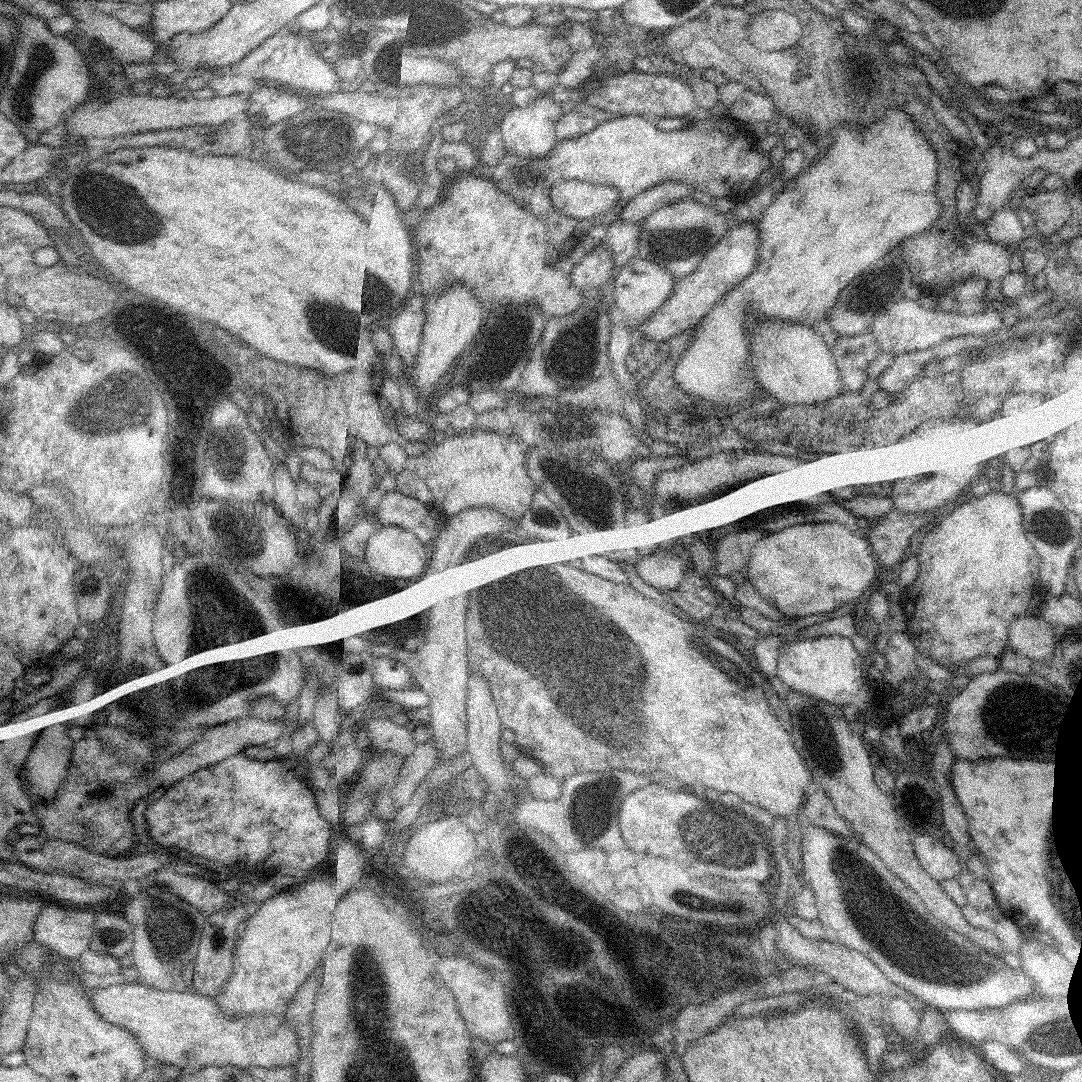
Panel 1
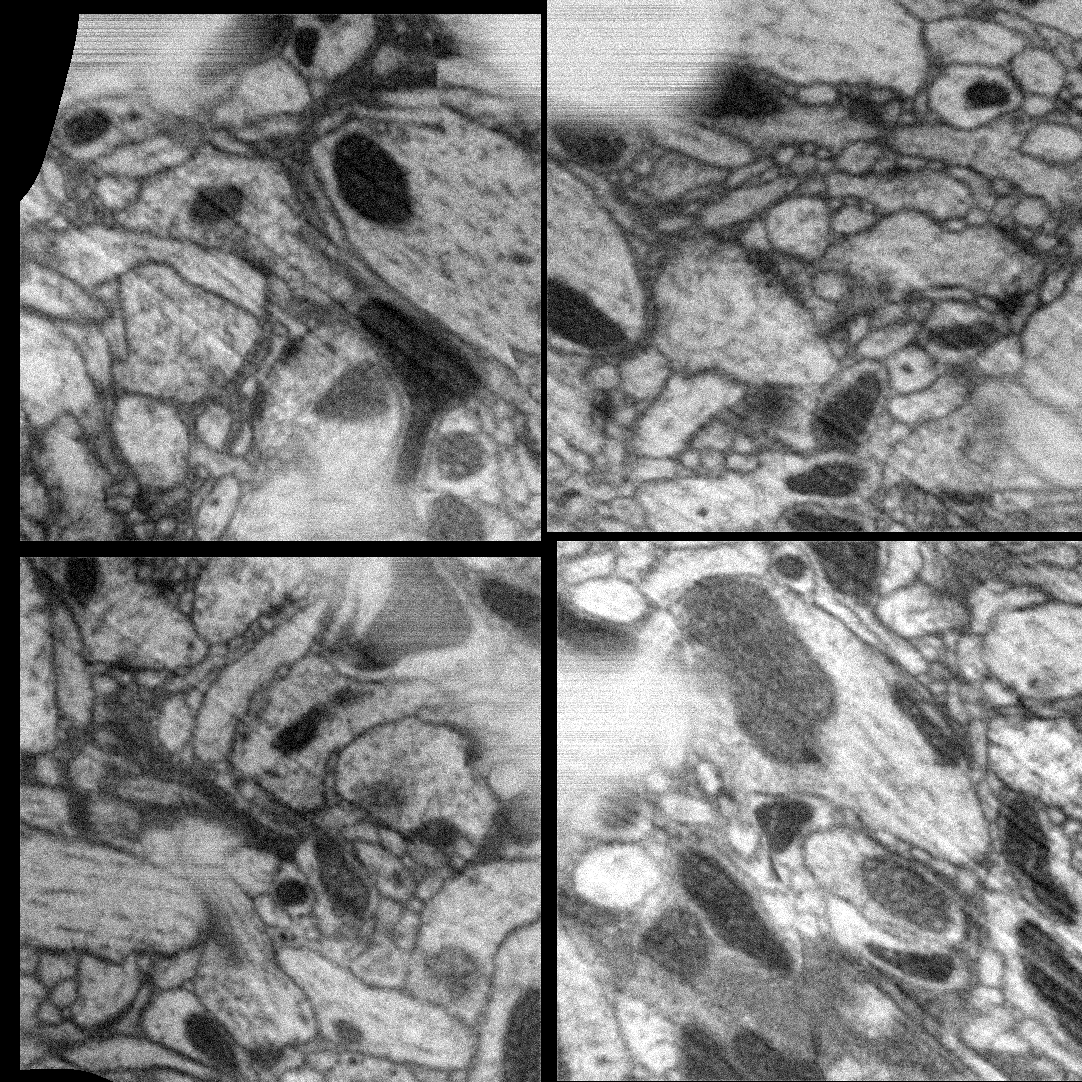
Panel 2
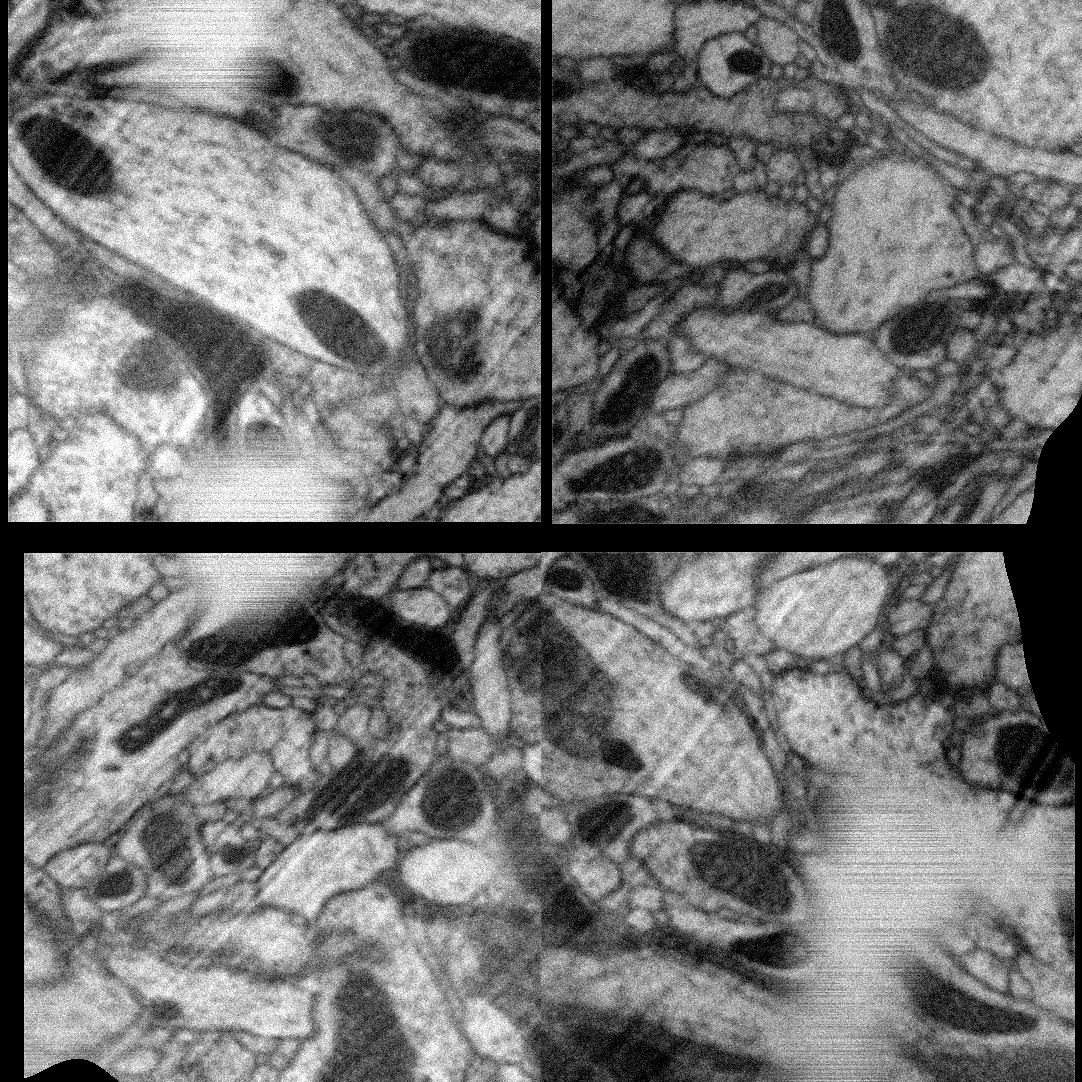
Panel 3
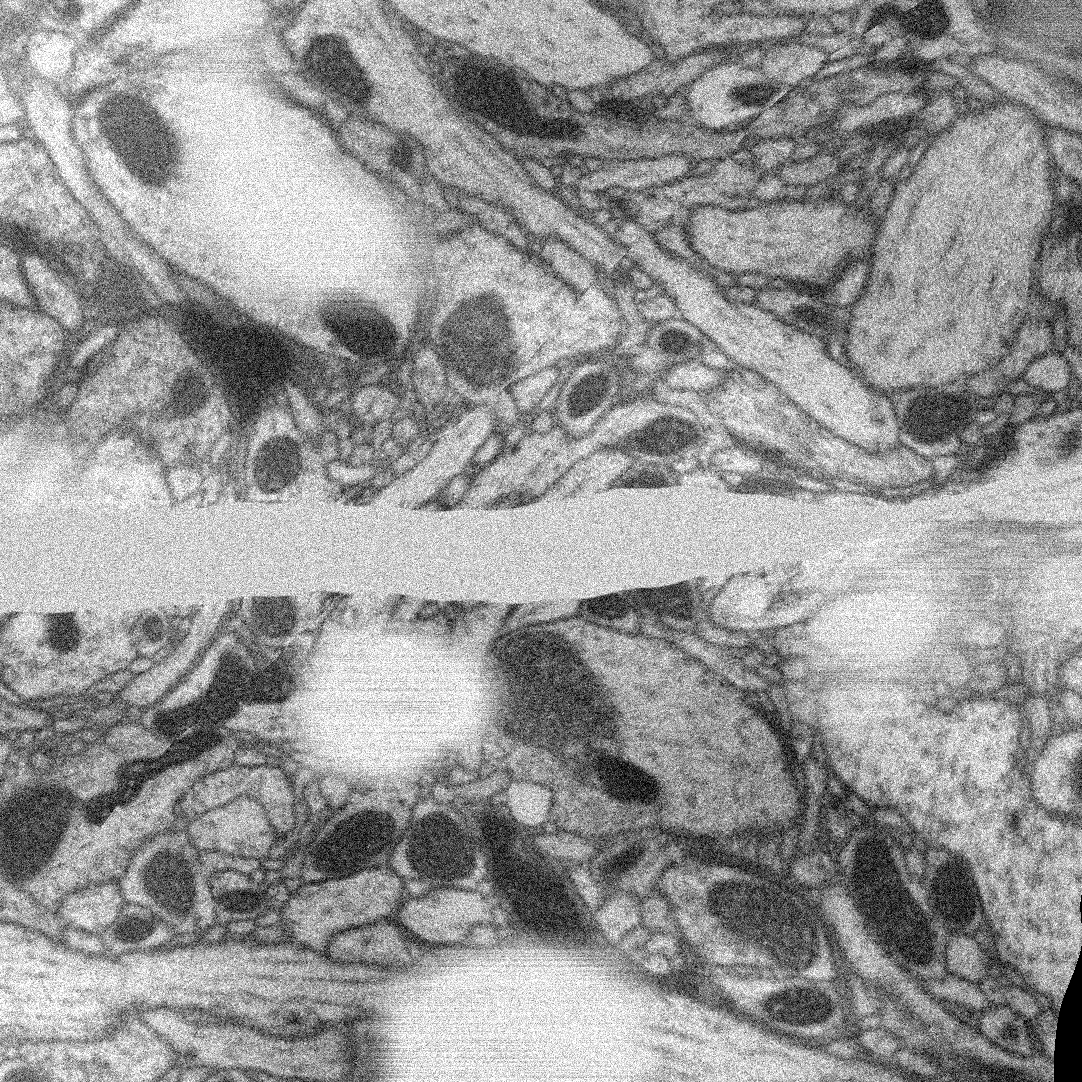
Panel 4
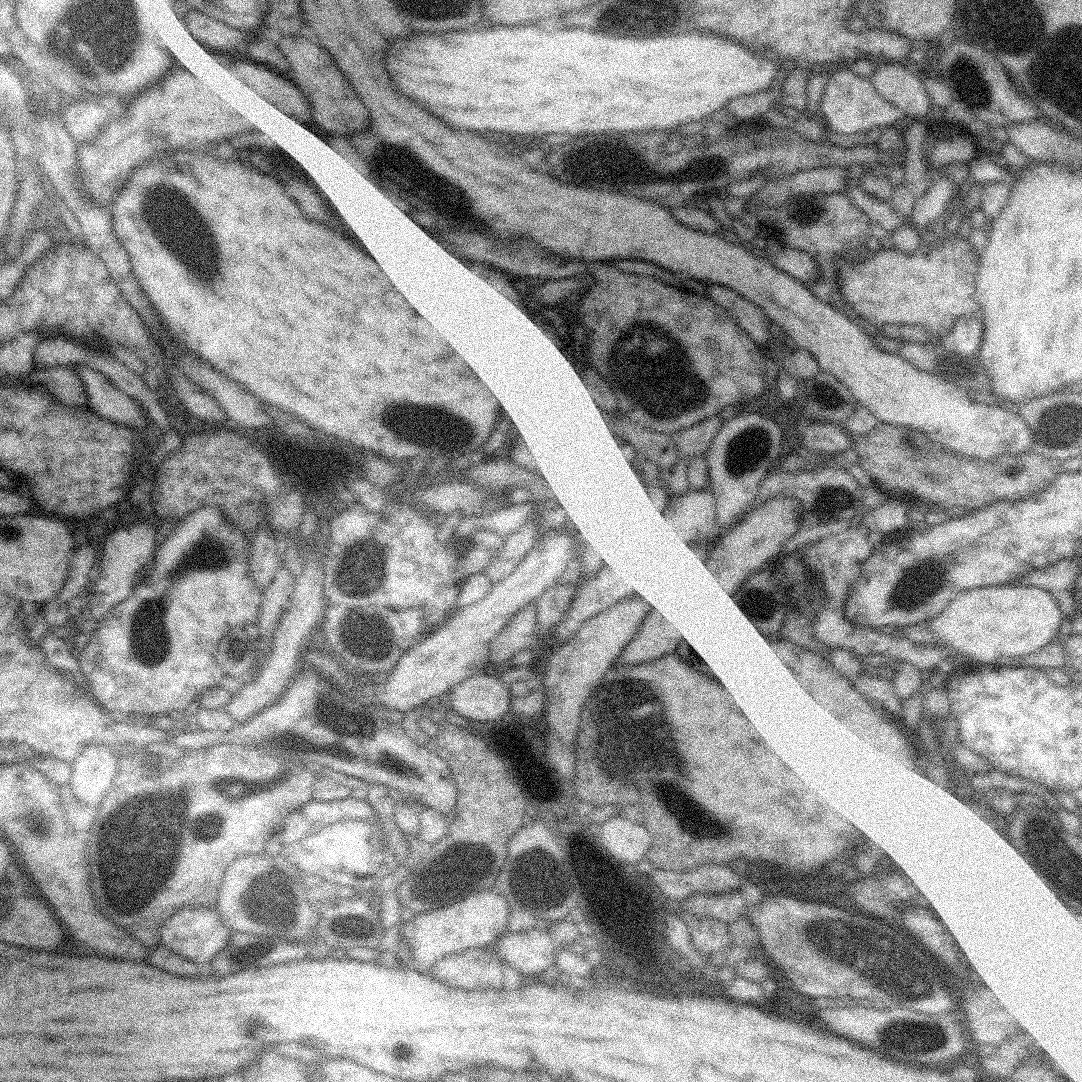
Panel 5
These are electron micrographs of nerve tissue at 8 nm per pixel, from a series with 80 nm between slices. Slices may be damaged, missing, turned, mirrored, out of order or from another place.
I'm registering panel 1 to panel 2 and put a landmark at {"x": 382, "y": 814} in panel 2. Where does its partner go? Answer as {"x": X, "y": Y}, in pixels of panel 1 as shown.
{"x": 202, "y": 847}

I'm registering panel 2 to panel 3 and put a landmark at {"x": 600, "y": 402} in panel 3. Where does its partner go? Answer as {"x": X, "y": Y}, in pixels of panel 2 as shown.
{"x": 828, "y": 402}

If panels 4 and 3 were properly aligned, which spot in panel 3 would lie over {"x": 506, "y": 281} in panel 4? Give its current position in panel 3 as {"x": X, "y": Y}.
{"x": 489, "y": 281}

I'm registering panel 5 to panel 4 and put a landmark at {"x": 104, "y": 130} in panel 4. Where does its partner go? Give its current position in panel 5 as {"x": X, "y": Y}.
{"x": 158, "y": 231}

